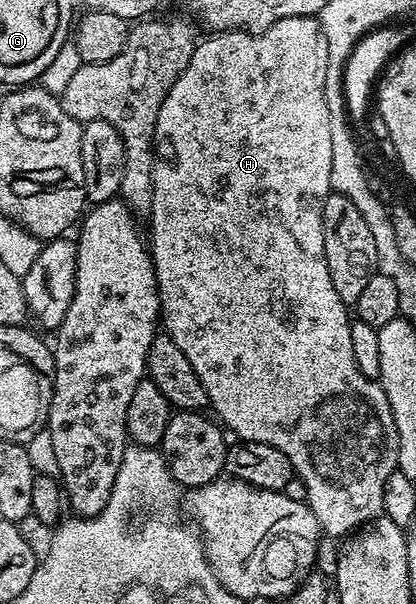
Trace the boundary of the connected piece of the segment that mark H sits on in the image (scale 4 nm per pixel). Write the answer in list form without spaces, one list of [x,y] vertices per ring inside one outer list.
[[[296,16],[295,18],[283,18],[275,22],[267,30],[262,32],[218,32],[208,37],[210,40],[202,39],[191,54],[191,62],[187,62],[187,70],[179,74],[177,81],[171,86],[163,106],[159,110],[159,122],[157,123],[158,133],[162,137],[169,139],[169,144],[173,147],[173,164],[158,163],[153,170],[154,176],[154,198],[151,221],[153,220],[153,240],[151,236],[151,255],[153,257],[153,269],[157,275],[157,289],[161,295],[161,320],[164,331],[187,354],[187,362],[191,362],[191,370],[199,374],[199,382],[203,382],[203,390],[207,390],[209,395],[209,408],[215,413],[216,419],[230,433],[234,432],[236,439],[250,444],[266,444],[275,446],[275,450],[283,450],[293,467],[294,477],[305,487],[303,499],[309,505],[310,510],[315,514],[319,522],[322,533],[328,536],[348,537],[357,531],[361,525],[371,520],[377,519],[384,513],[384,492],[387,486],[387,478],[391,478],[393,472],[398,471],[397,459],[399,458],[399,434],[395,430],[395,418],[391,414],[391,406],[387,402],[387,394],[382,390],[377,380],[367,378],[355,366],[355,353],[351,351],[351,312],[339,298],[335,291],[335,285],[331,282],[331,270],[327,270],[327,258],[323,250],[323,206],[325,199],[331,194],[331,114],[327,110],[327,66],[329,65],[329,47],[327,38],[321,29],[320,19],[311,16]]]

